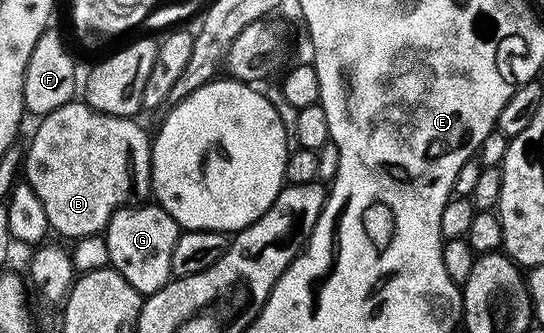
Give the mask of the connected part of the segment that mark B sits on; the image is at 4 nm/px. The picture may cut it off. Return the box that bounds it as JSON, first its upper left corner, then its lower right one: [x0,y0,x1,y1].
[23,99,152,242]

